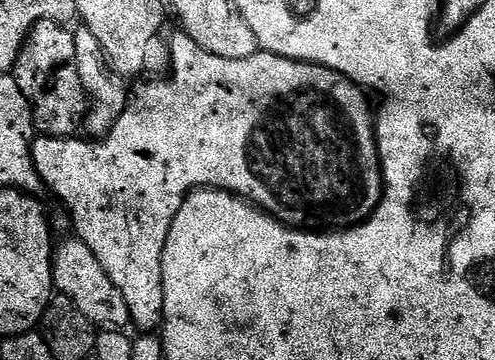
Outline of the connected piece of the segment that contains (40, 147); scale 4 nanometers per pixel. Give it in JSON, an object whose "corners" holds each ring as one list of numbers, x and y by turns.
{"corners":[[176,32,175,35,170,35,169,45,171,48,171,64,170,69,173,73,170,75,171,82,167,82,164,86,158,86,158,81,151,80,148,86,143,86,139,91,134,91,133,97,128,101,125,112,115,121,111,133,102,140,86,140,82,142,82,137,76,136,73,138,44,138,42,136,36,137,31,144,31,159,35,165,35,171,39,173,39,179,42,180,44,187,49,191,52,190,61,201,64,202,66,213,71,215,71,224,74,233,82,240,83,243,89,247,93,252,93,256,97,256,97,260,101,264,101,268,105,268,105,272,109,276,109,280,113,280,113,284,117,284,117,288,121,292,121,296,125,300,125,304,129,304,129,316,131,317,131,326,134,329,139,329,139,332,155,332,163,325,163,305,165,304,165,292,163,291,163,253,165,252,165,244,167,237,171,231,173,220,177,216,177,212,181,208,183,202,188,198,188,195,200,188,214,188,217,190,225,190,229,194,235,195,236,198,243,199,244,202,251,203,252,206,258,206,260,210,271,215,272,218,282,222,288,228,350,228,359,225,360,222,366,222,369,215,373,213,379,206,379,201,383,199,383,169,379,163,379,149,377,148,377,140,375,139,375,114,373,113,373,106,367,103,368,95,365,93,364,87,358,86,357,83,351,82,335,70,330,70,324,66,314,66,311,62,298,62,292,58,282,58,276,54,268,54,260,52,251,58,245,60,225,60,221,56,213,56,209,52,205,52,205,48,201,48,194,42,189,35]]}

